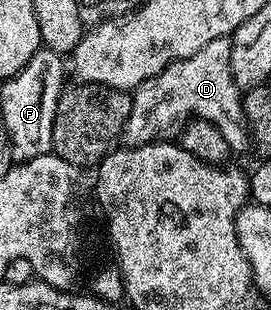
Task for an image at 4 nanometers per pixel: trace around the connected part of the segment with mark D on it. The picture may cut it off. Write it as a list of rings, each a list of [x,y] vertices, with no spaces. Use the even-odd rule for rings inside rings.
[[[230,38],[209,41],[209,45],[205,45],[205,49],[197,49],[193,57],[170,63],[161,73],[149,77],[149,81],[135,88],[122,138],[131,145],[153,143],[170,136],[167,134],[171,130],[174,132],[192,117],[209,121],[221,129],[221,137],[225,137],[232,152],[238,153],[246,147],[248,150],[249,132],[243,119],[243,95],[235,84],[231,68]]]

